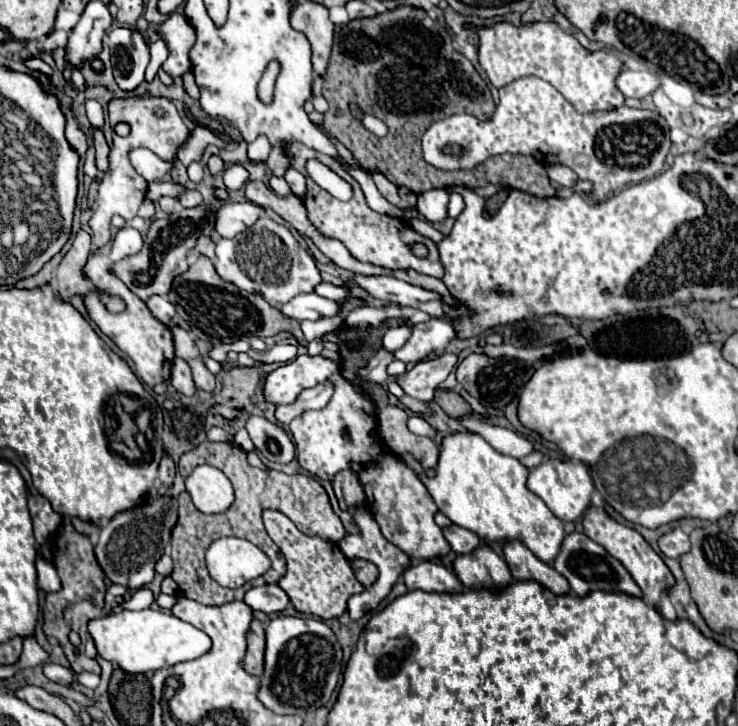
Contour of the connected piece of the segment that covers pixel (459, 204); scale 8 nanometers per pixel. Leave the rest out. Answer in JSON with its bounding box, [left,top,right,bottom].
[447,194,463,218]

